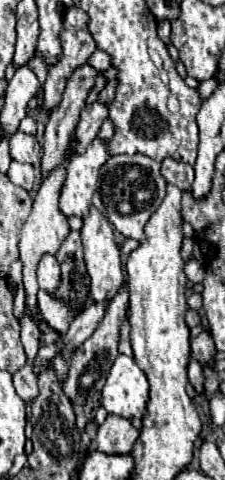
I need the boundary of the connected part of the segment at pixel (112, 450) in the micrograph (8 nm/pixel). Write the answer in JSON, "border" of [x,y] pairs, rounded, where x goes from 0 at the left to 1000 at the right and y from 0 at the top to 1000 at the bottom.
{"border":[[[489,863],[471,879],[436,888],[427,938],[489,950],[560,950],[587,942],[613,904],[622,900],[578,883],[578,875]]]}

